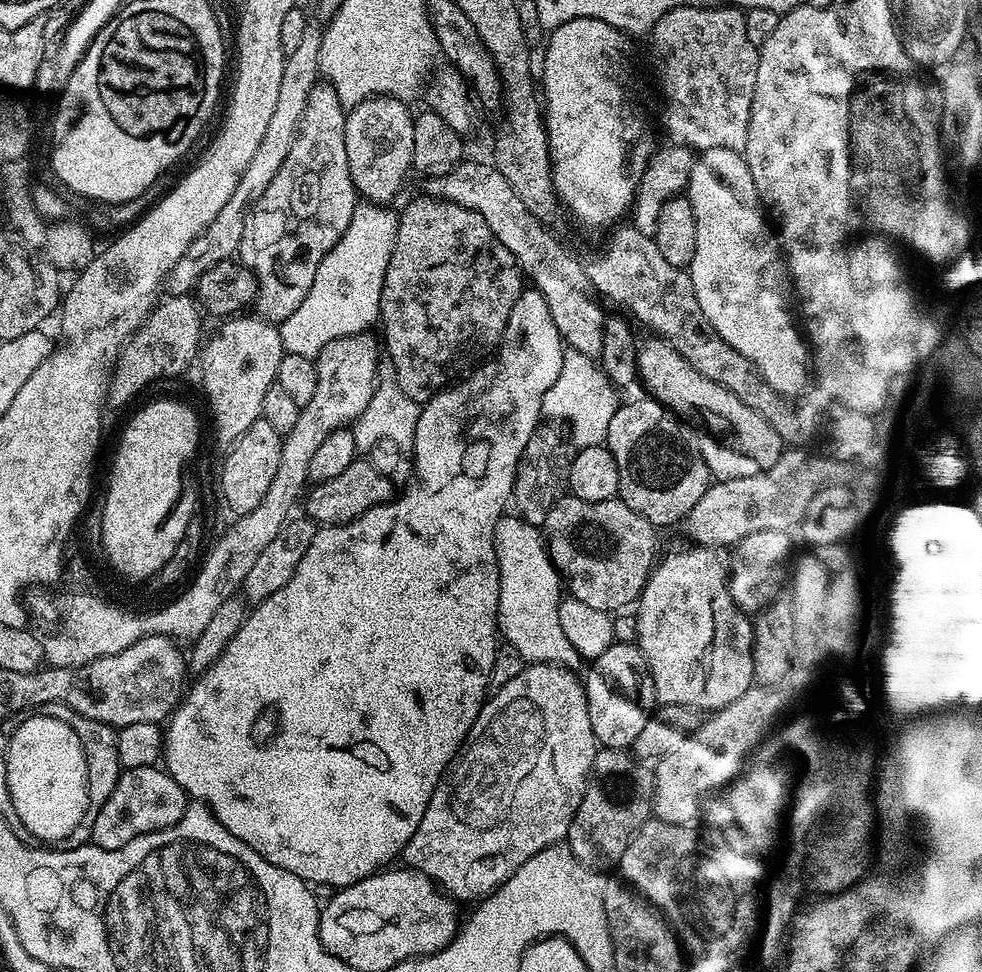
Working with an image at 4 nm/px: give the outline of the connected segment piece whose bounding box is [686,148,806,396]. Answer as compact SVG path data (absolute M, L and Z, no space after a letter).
M705 148L692 161L692 170L689 174L688 185L686 187L686 195L688 202L694 212L694 226L696 233L694 234L694 258L692 263L688 265L686 271L692 280L692 289L696 295L698 306L702 310L704 319L708 327L719 334L731 348L736 350L742 358L746 358L752 365L757 376L765 385L768 384L773 393L781 392L784 396L792 396L804 384L804 368L806 372L806 344L796 333L796 328L792 325L792 316L788 313L788 304L784 301L784 284L786 288L786 264L782 259L780 245L774 235L773 229L770 227L769 221L766 219L766 213L760 203L760 199L756 196L754 190L754 182L748 173L748 164L745 162L743 155L735 148Z

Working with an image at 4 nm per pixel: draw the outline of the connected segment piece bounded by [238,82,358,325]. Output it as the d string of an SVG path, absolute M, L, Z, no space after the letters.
M313 84L282 166L264 193L252 201L239 225L238 260L256 276L254 312L270 324L279 325L298 310L320 259L338 242L358 203L346 162L345 115L331 84Z

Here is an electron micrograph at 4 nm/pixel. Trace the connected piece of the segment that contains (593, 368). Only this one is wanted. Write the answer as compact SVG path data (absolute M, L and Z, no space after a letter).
M567 349L563 353L562 368L559 370L554 384L548 388L546 394L543 396L541 413L545 417L548 416L550 418L565 417L575 440L574 444L577 447L601 444L607 439L610 419L613 418L613 414L618 407L618 399L616 400L614 393L616 393L615 389L591 357L581 354L580 351Z

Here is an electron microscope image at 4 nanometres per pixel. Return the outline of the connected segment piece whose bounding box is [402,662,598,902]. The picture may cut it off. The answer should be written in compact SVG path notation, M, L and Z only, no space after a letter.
M525 663L518 675L510 678L501 688L495 689L485 699L484 704L480 707L478 718L474 718L464 743L460 745L460 751L448 763L447 770L440 777L440 781L436 783L436 789L430 798L426 814L422 814L422 822L418 826L418 830L414 830L414 838L410 838L410 842L404 848L402 860L407 867L417 868L422 874L426 874L431 880L436 881L443 891L457 901L472 900L471 902L476 902L495 892L496 887L503 884L514 870L518 870L518 866L522 866L522 862L534 858L534 854L538 854L542 850L559 845L567 837L570 822L578 810L580 799L584 796L588 777L592 775L592 763L598 751L596 735L594 730L590 730L590 714L584 697L584 685L577 677L575 680L572 676L575 675L559 664Z

